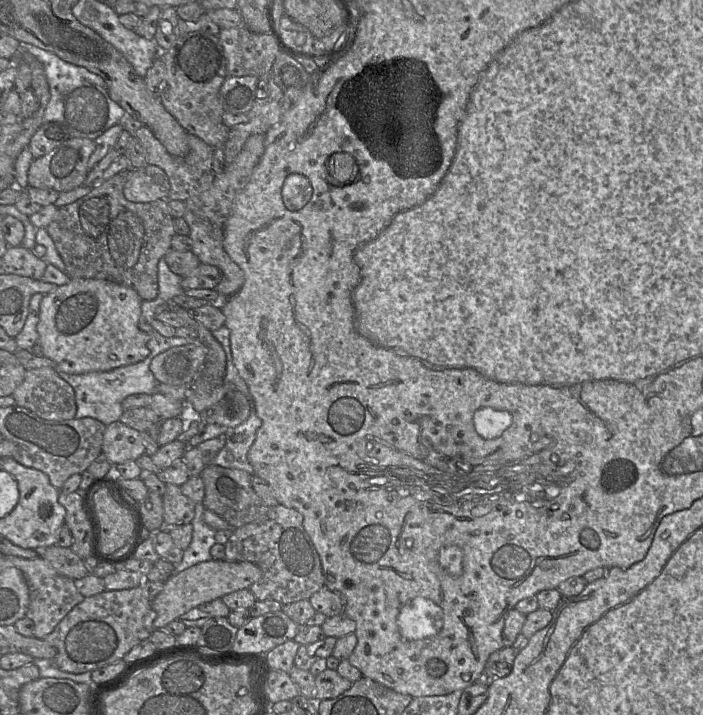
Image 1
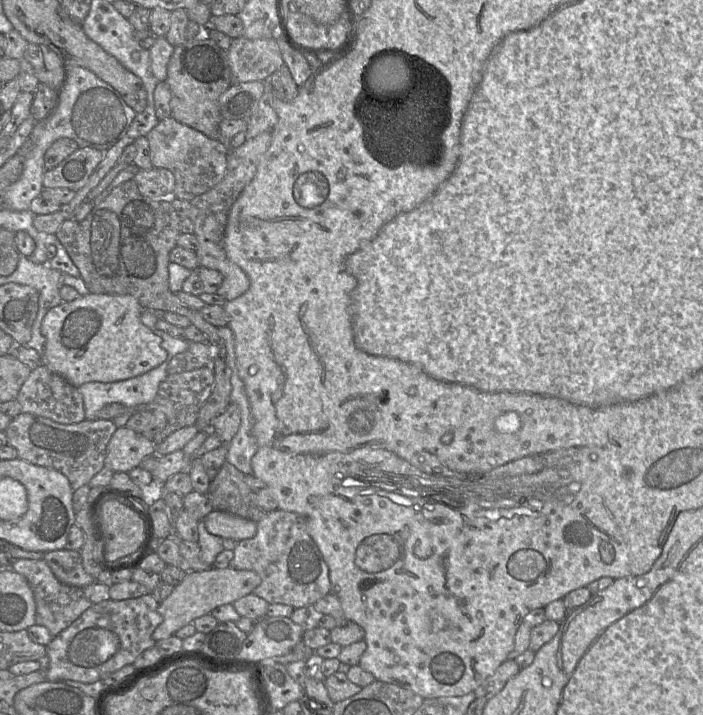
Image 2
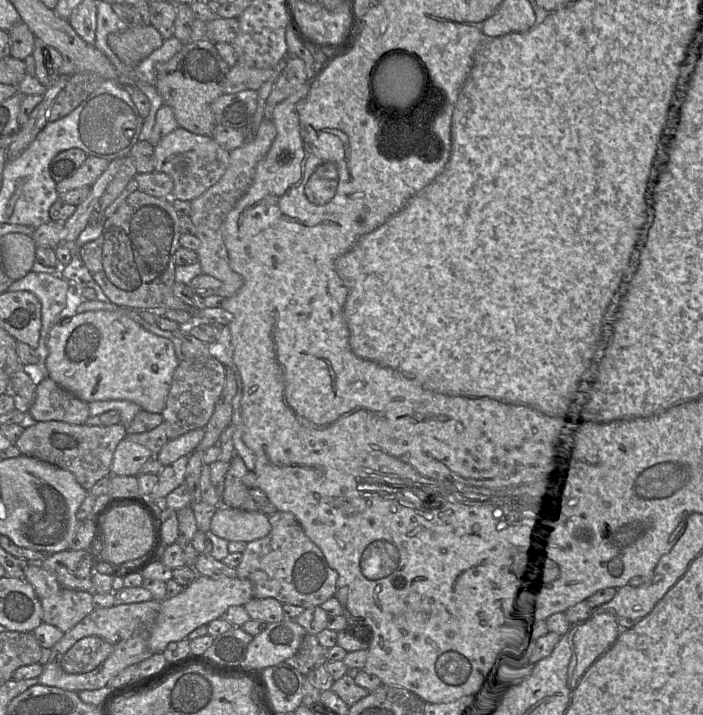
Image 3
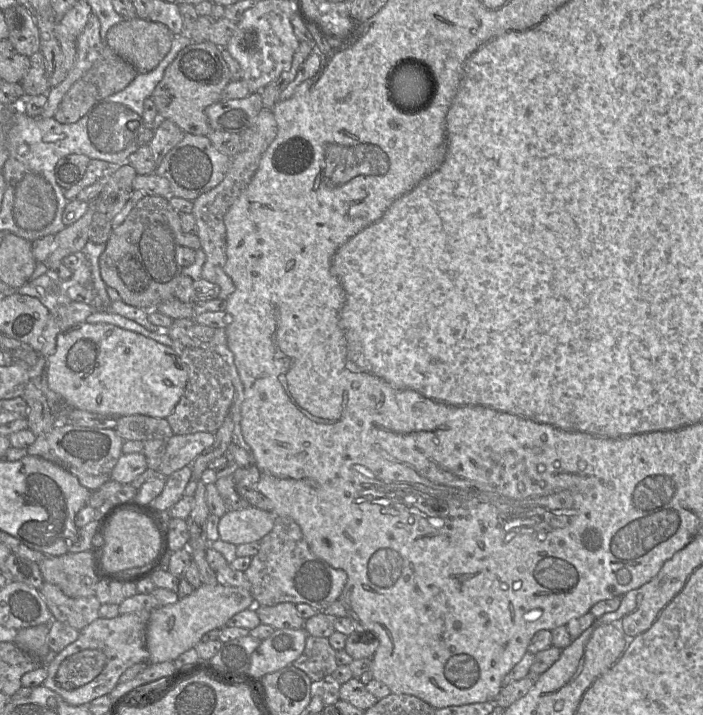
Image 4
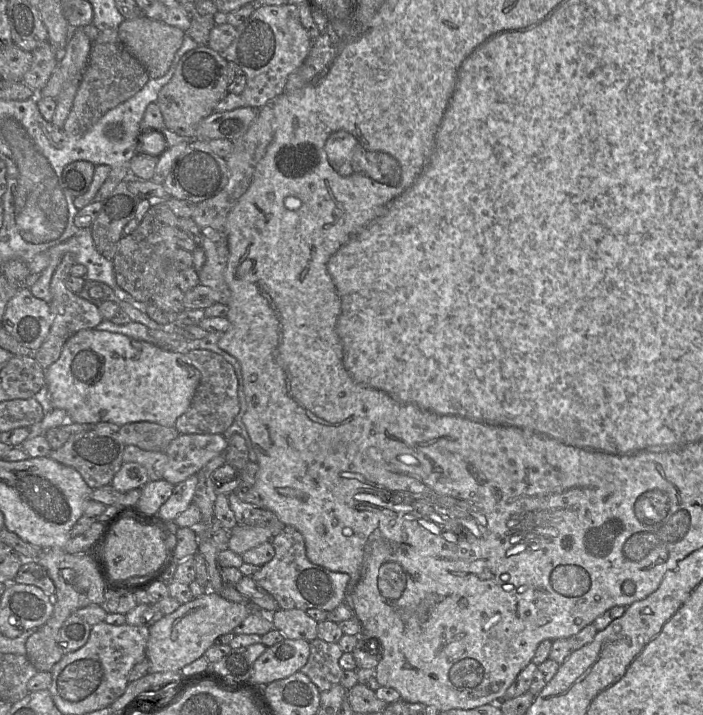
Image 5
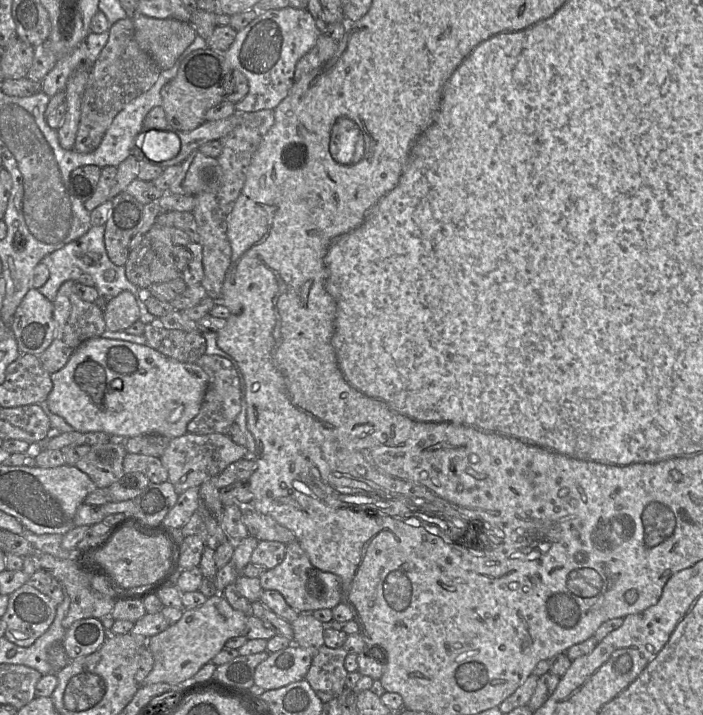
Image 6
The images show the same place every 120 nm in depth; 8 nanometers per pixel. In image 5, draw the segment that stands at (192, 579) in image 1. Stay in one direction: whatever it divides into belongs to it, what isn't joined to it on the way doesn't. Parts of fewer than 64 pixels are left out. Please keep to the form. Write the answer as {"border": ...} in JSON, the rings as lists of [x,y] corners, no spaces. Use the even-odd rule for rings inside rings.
{"border":[[[211,590],[181,604],[176,611],[164,615],[149,627],[146,646],[146,657],[150,661],[149,672],[181,671],[203,656],[208,648],[218,642],[219,637],[233,632],[249,614],[250,609],[246,605],[229,601]]]}

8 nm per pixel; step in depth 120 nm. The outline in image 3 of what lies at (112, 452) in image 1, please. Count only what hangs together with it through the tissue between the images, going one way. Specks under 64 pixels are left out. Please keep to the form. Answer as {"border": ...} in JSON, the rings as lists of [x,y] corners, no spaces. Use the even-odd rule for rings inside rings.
{"border":[[[126,436],[117,445],[111,464],[111,476],[138,476],[139,469],[153,457],[152,452]]]}

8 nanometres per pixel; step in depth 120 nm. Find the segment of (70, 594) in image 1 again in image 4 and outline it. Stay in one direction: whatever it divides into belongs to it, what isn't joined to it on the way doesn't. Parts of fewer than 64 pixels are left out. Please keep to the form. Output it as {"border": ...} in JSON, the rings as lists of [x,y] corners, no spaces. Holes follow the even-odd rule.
{"border":[[[44,582],[39,589],[52,619],[80,631],[99,617],[101,603],[95,596],[70,598],[57,586]]]}

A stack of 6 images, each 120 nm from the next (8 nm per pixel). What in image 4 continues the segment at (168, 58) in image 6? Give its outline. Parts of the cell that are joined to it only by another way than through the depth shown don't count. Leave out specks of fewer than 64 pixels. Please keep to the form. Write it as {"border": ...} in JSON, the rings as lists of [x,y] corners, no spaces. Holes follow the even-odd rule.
{"border":[[[136,17],[110,28],[106,44],[138,73],[148,73],[167,55],[174,36],[164,24]]]}

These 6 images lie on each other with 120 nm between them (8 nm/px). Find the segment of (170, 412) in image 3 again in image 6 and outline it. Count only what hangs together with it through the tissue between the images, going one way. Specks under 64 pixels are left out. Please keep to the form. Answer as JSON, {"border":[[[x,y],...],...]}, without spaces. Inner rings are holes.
{"border":[[[204,354],[197,360],[196,364],[208,375],[208,386],[199,413],[188,423],[187,432],[192,434],[225,434],[226,429],[236,423],[236,418],[241,410],[240,382],[237,371],[230,360],[218,355]]]}

